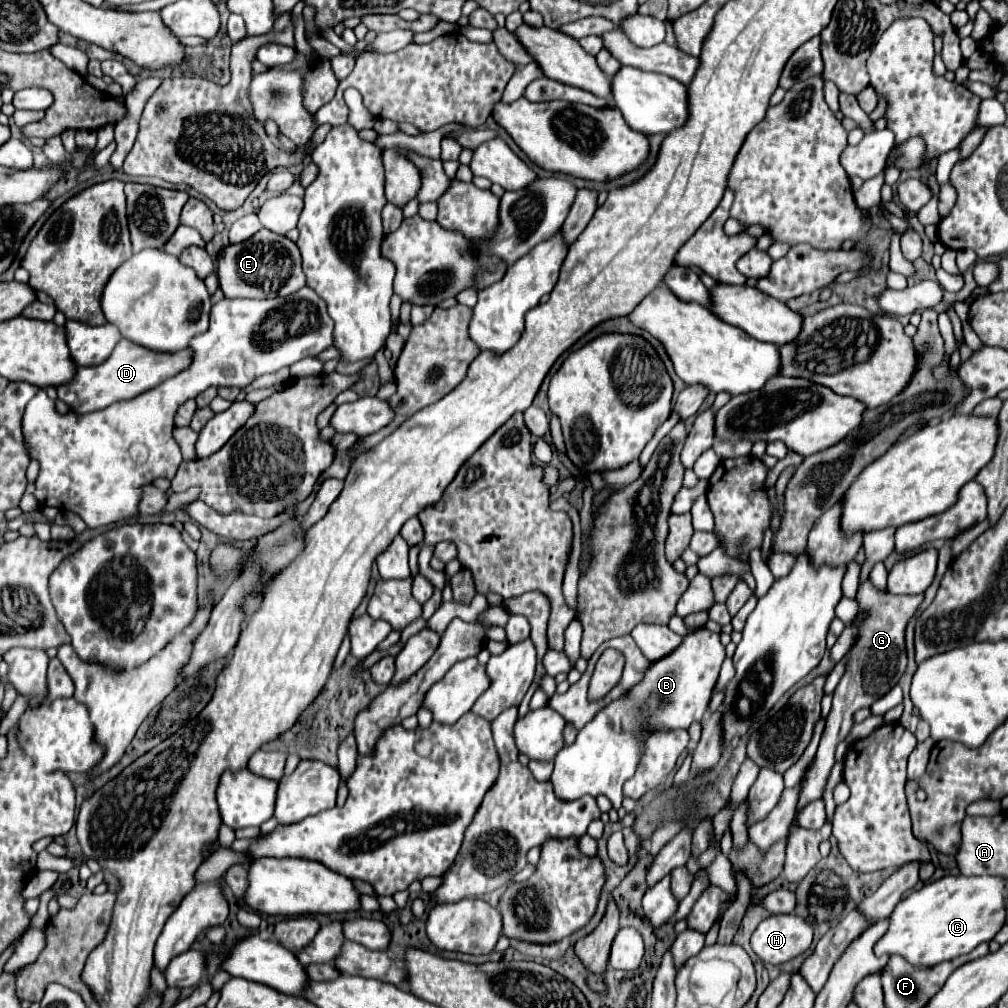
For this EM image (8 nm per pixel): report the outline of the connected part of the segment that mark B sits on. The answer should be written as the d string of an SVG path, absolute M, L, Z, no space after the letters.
M700 628L684 636L684 642L670 658L662 658L650 666L640 686L634 686L626 696L598 712L596 718L578 732L576 742L556 754L554 772L550 776L556 798L570 802L584 794L594 798L602 794L620 810L622 784L636 772L644 730L674 730L700 722L708 710L724 658L726 648L720 644L718 634Z

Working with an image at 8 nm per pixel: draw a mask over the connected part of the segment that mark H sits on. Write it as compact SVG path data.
M772 914L758 924L750 946L762 962L784 964L812 944L812 926L796 914Z

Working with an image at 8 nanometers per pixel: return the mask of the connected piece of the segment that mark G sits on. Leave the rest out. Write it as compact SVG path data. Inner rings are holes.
M868 580L860 586L858 596L856 596L860 610L868 610L868 618L862 622L860 626L860 634L850 650L850 658L848 658L848 666L846 672L838 684L838 688L834 690L834 700L832 700L832 710L828 714L826 720L826 728L816 752L816 758L806 774L804 780L804 790L800 794L800 802L798 808L806 806L810 800L820 798L822 790L824 790L824 780L830 774L830 768L834 766L834 750L836 744L842 742L848 734L848 730L852 728L852 716L856 710L860 708L870 708L876 700L880 700L886 692L890 692L900 676L906 670L906 650L904 650L904 630L906 630L906 622L914 616L916 608L920 606L920 602L924 600L924 594L920 596L894 596L894 594L886 594L886 592L878 592Z

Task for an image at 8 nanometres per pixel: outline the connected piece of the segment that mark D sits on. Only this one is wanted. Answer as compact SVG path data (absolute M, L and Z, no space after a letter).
M120 340L106 362L98 366L78 368L70 382L60 384L58 398L64 400L68 408L78 414L104 410L118 400L128 400L150 388L156 388L166 378L172 378L172 374L184 370L184 366L188 366L188 348L176 354L156 354L152 350L144 350L142 346L136 346L134 342Z

